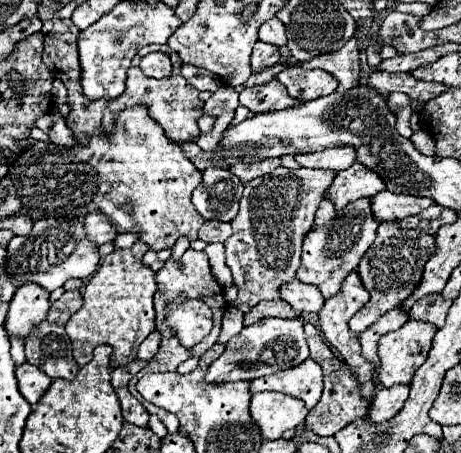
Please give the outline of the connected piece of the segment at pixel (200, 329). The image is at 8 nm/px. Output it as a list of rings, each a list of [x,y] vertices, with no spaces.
[[[199,299],[167,303],[165,323],[183,347],[194,347],[213,327],[211,309]]]

